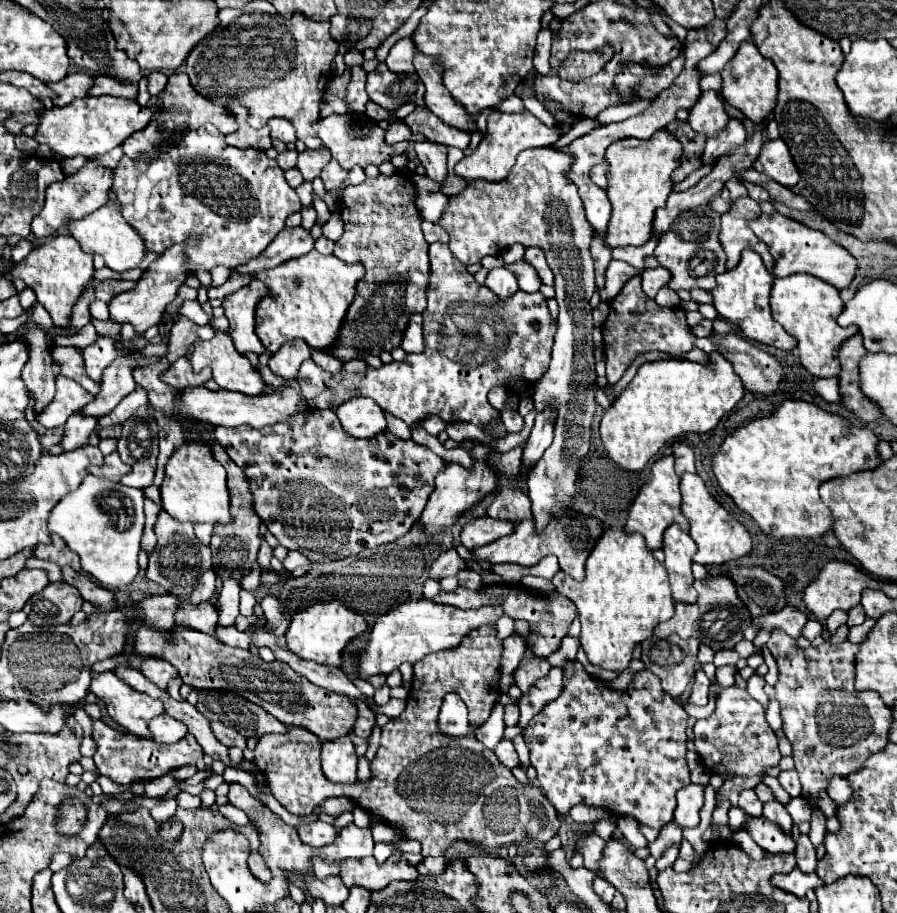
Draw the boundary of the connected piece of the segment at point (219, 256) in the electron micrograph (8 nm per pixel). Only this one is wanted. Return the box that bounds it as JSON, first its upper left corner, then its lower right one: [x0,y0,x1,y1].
[113,124,301,270]

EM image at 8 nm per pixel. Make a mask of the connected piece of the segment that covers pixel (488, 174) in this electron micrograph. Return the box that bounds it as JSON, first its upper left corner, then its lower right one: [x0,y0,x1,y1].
[455,112,563,184]

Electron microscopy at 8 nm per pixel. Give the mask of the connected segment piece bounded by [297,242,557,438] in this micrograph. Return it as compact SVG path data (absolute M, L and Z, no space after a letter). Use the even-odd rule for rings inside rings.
M435 242L429 248L431 258L431 278L429 278L429 290L427 290L427 308L423 312L423 326L425 326L425 352L421 354L407 354L403 362L391 362L383 364L381 368L369 368L363 374L351 374L345 370L339 370L337 374L329 376L329 372L321 370L313 360L303 362L297 382L301 386L301 394L311 400L327 386L333 388L333 408L343 404L353 396L355 390L359 390L361 396L373 398L383 410L391 412L393 416L401 418L407 424L425 420L427 416L439 416L447 424L453 422L471 422L479 428L485 428L493 436L507 436L505 424L501 422L499 410L491 406L487 400L487 394L493 388L513 388L517 380L525 380L527 384L537 382L543 372L549 368L549 352L553 346L553 336L557 330L555 320L549 314L547 300L541 292L515 292L509 296L509 300L497 298L487 286L479 286L475 278L465 270L465 264L461 264L451 252L447 244ZM533 320L539 322L539 328L533 328Z

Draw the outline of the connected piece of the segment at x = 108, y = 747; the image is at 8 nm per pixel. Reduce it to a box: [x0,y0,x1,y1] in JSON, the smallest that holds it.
[93,720,203,784]

